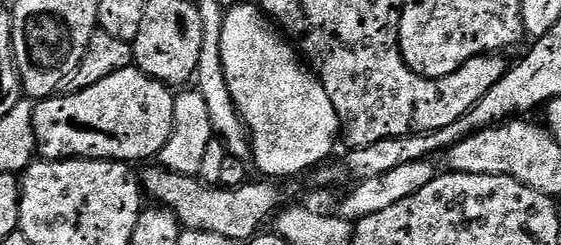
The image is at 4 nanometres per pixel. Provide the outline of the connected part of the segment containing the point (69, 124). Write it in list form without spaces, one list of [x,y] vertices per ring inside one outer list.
[[[132,65],[105,77],[105,81],[97,81],[97,85],[80,87],[72,90],[72,95],[60,93],[50,99],[45,99],[35,103],[35,112],[33,113],[33,133],[35,134],[35,145],[40,156],[44,155],[47,159],[120,159],[123,163],[135,163],[138,159],[154,160],[159,154],[159,150],[169,141],[171,130],[173,129],[173,115],[175,109],[175,95],[172,88],[166,83],[157,81],[149,77],[144,71]]]

